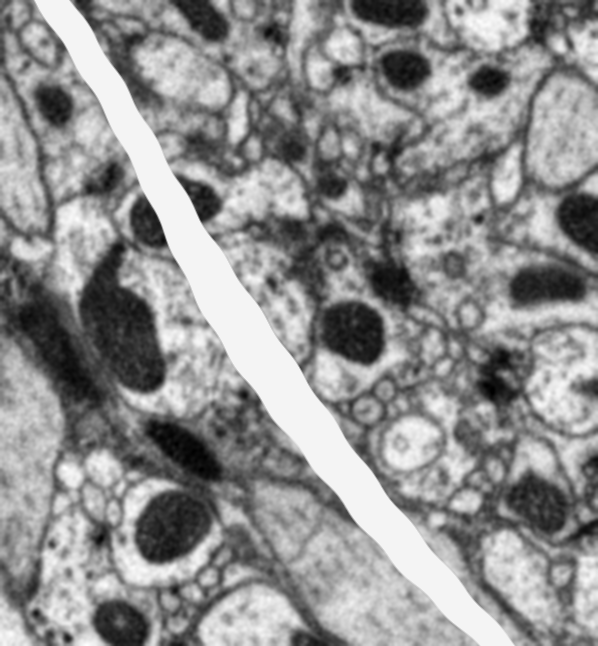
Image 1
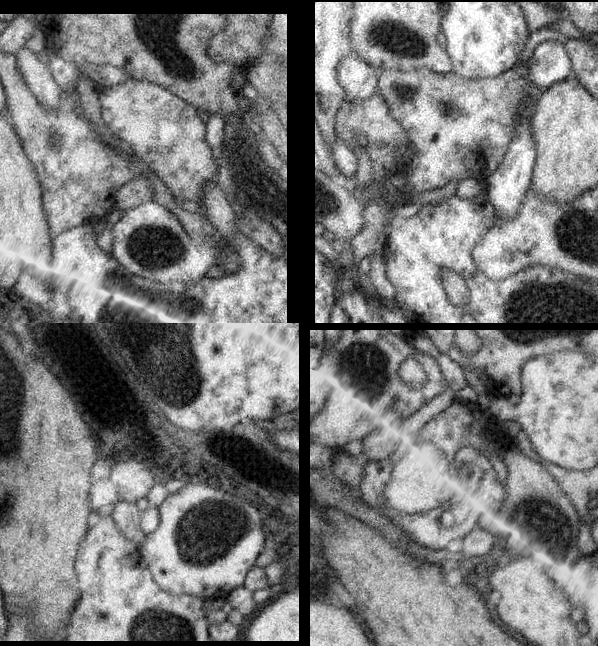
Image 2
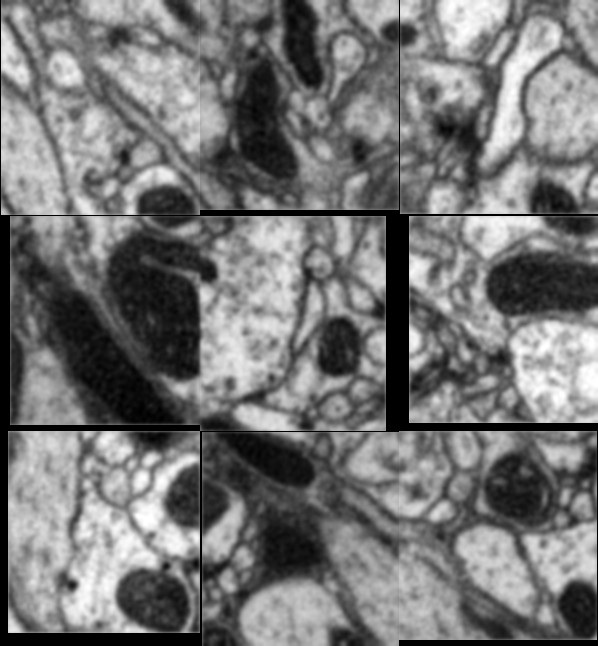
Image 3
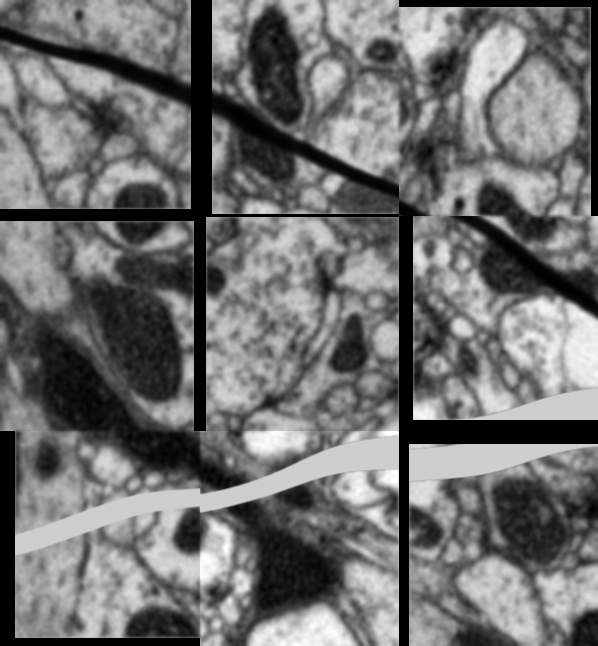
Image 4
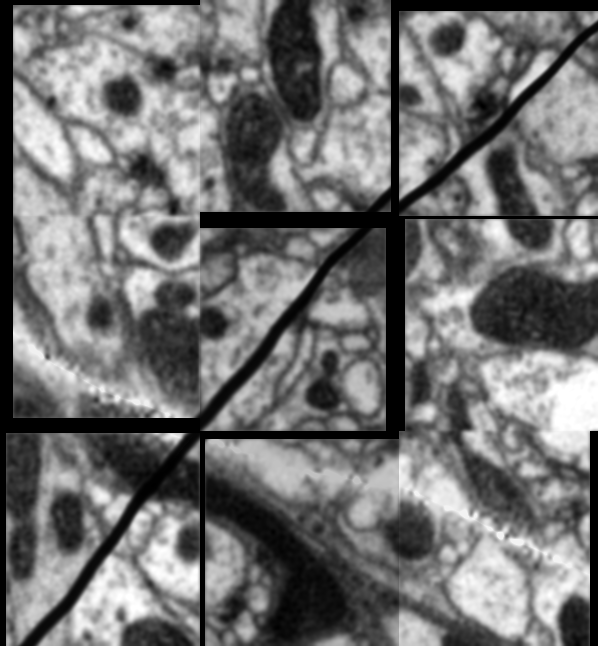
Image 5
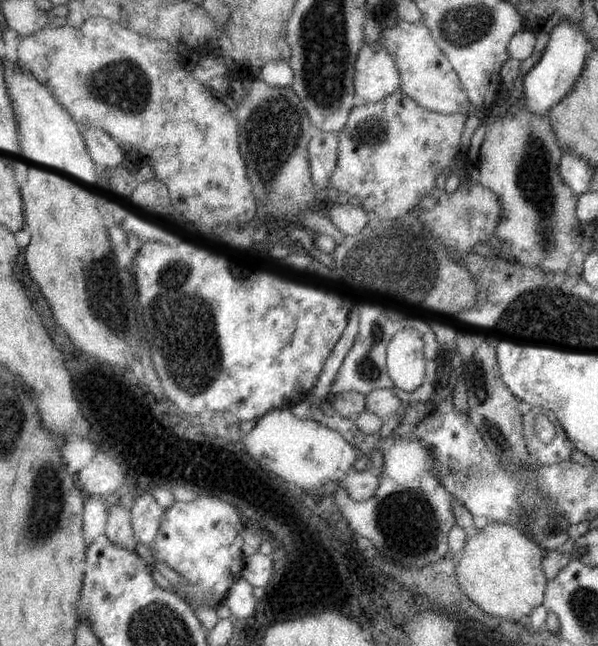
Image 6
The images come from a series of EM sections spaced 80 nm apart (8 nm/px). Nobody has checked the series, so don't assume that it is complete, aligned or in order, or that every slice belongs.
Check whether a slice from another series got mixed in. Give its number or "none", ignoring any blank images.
none

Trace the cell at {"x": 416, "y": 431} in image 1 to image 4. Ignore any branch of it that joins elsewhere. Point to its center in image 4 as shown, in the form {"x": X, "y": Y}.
{"x": 354, "y": 485}

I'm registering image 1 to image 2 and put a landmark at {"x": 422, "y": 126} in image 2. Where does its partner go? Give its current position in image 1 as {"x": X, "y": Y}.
{"x": 420, "y": 100}

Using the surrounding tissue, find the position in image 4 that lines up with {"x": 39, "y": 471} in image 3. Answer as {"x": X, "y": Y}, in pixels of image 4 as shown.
{"x": 41, "y": 494}

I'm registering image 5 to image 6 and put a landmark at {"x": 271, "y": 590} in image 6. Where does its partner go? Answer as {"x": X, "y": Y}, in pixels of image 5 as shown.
{"x": 275, "y": 619}

